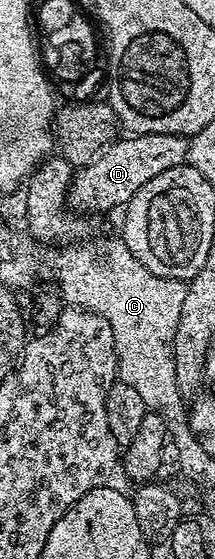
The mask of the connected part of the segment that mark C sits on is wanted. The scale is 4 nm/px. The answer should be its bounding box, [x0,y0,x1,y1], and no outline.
[63,238,189,433]

